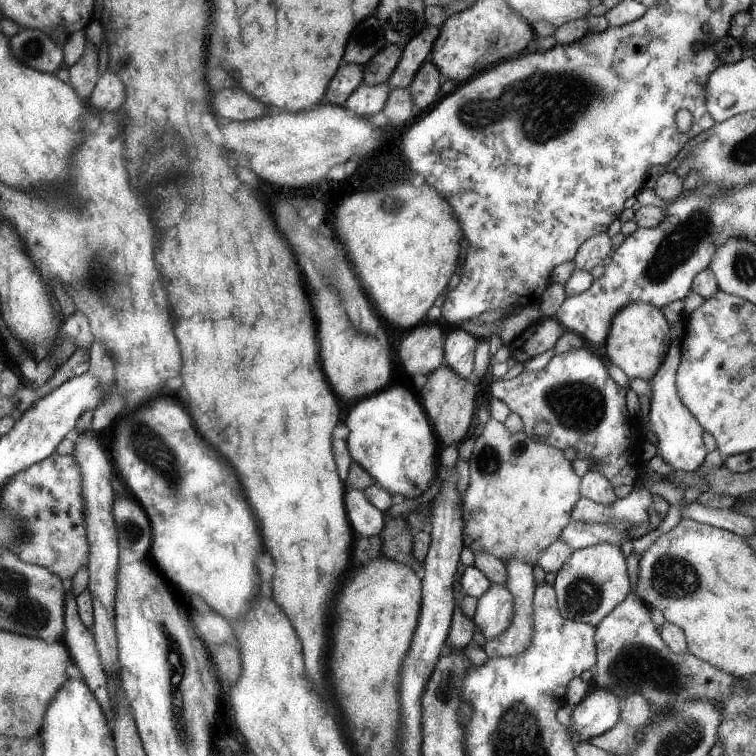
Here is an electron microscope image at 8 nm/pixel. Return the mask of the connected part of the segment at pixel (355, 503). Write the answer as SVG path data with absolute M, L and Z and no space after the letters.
M348 488L346 495L347 514L357 536L370 538L378 536L384 530L385 514L377 510L366 500L363 490Z

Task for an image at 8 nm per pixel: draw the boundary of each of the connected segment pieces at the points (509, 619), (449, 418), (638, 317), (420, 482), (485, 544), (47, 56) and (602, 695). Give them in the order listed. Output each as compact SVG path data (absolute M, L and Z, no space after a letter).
M491 584L478 598L476 614L471 620L486 640L500 636L514 621L513 596L502 584Z
M442 364L427 374L427 382L418 392L420 400L424 403L424 410L427 410L428 418L432 419L432 426L440 436L441 444L445 447L462 444L468 434L478 400L478 388L474 383L461 377L450 365Z
M634 302L616 314L602 350L609 362L618 366L630 380L639 378L649 381L656 372L660 372L670 346L670 324L666 322L662 310L647 303Z
M398 384L388 385L379 393L356 402L348 412L344 423L351 430L351 435L346 442L354 464L360 464L376 480L378 486L382 486L392 494L395 501L416 499L422 495L422 490L426 491L430 487L436 476L436 454L434 454L436 438L420 402L412 392L408 392Z
M492 417L484 424L480 436L476 436L469 464L470 483L463 499L463 546L473 552L488 552L503 562L520 558L535 566L544 550L557 541L568 526L570 510L575 509L580 500L580 477L572 470L573 465L560 449L548 446L540 438L528 438L523 431L512 434L504 423Z
M22 30L10 38L12 56L24 66L41 73L54 74L62 68L62 48L54 43L50 35L39 30Z
M592 687L584 701L572 708L572 730L568 732L575 745L614 728L620 721L622 706L623 699L610 690Z

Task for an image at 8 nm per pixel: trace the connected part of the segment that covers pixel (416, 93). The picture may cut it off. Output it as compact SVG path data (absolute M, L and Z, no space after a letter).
M428 60L415 74L415 80L409 86L415 104L421 112L431 108L437 102L438 90L442 84L443 77L440 70L432 61Z

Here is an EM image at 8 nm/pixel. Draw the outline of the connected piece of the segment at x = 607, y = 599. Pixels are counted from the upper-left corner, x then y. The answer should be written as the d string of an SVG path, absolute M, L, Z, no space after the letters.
M602 542L602 544L572 552L554 580L560 615L566 619L596 627L626 600L631 593L631 586L626 558L620 550L622 550L620 546Z

